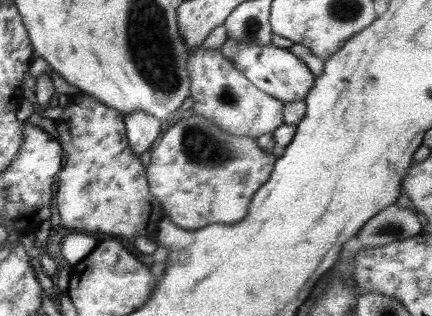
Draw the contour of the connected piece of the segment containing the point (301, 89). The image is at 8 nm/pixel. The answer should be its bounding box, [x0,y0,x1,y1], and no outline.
[230,41,316,103]

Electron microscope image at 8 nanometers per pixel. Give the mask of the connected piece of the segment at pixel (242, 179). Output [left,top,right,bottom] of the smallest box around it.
[146,114,278,231]

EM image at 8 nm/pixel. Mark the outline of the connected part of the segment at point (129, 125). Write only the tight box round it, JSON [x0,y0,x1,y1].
[124,112,161,156]

